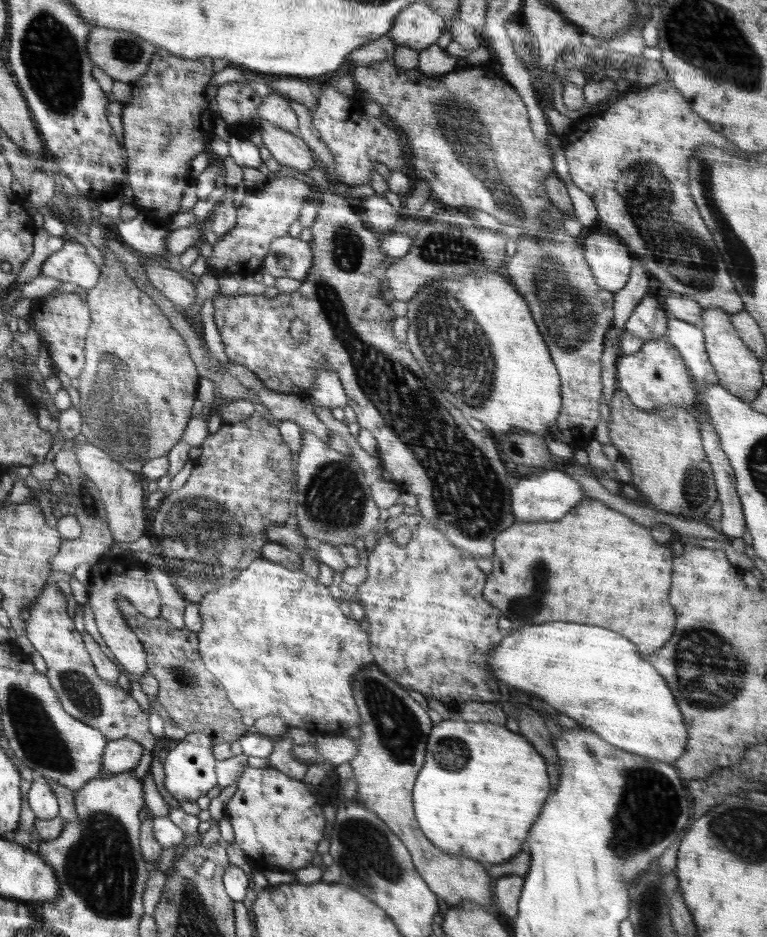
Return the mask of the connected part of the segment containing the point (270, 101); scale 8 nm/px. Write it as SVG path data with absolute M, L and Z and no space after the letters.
M271 91L268 97L260 103L258 114L270 124L274 124L290 133L299 134L299 118L292 110L290 100L287 97L282 97Z

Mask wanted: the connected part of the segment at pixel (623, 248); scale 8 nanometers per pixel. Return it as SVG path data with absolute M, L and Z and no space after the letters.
M592 232L582 244L583 255L598 286L618 292L629 279L634 255L620 239Z

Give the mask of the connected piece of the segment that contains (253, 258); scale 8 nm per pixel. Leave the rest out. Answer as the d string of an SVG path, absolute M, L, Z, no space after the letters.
M282 177L268 180L261 190L256 193L246 192L242 206L237 209L236 226L220 237L216 245L212 245L211 256L206 258L208 272L220 274L235 274L241 277L252 277L262 270L264 257L269 253L272 241L288 235L288 229L298 220L304 203L311 201L315 191L308 183L296 178Z

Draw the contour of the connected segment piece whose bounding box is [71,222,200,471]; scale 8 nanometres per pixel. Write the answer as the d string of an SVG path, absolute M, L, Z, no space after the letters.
M93 223L90 226L88 234L85 238L89 239L92 245L96 247L103 254L104 263L101 266L101 273L94 288L87 291L87 298L89 300L89 308L92 310L92 326L89 328L88 338L85 344L85 366L78 379L72 379L71 384L78 389L80 394L80 406L78 410L81 414L81 439L101 448L105 453L118 461L121 465L131 471L139 471L149 460L167 456L171 448L180 442L184 434L186 425L191 419L191 410L194 402L197 399L197 388L199 386L199 375L194 361L190 356L185 340L174 330L169 318L160 310L160 307L139 287L136 286L133 278L126 272L122 266L120 259L112 251L106 248L106 236L108 232L102 230L104 225Z

